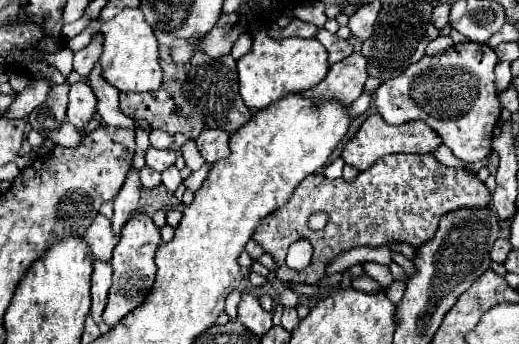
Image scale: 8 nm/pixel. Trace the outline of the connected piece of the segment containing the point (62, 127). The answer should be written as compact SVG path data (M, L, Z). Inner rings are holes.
M54 85L48 93L48 99L28 115L28 121L34 131L42 137L50 139L60 147L78 147L84 141L84 129L68 123L66 105L68 105L68 89L70 85Z

